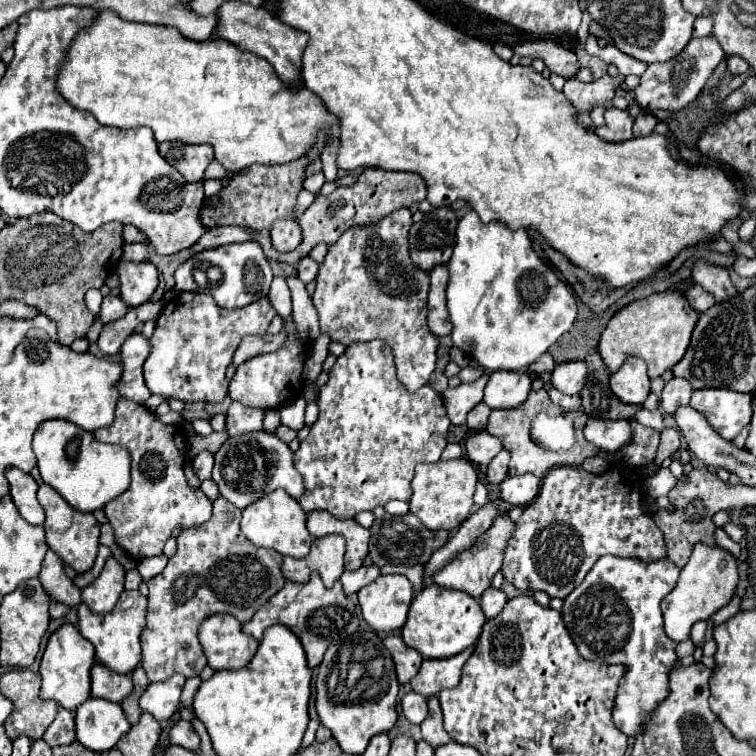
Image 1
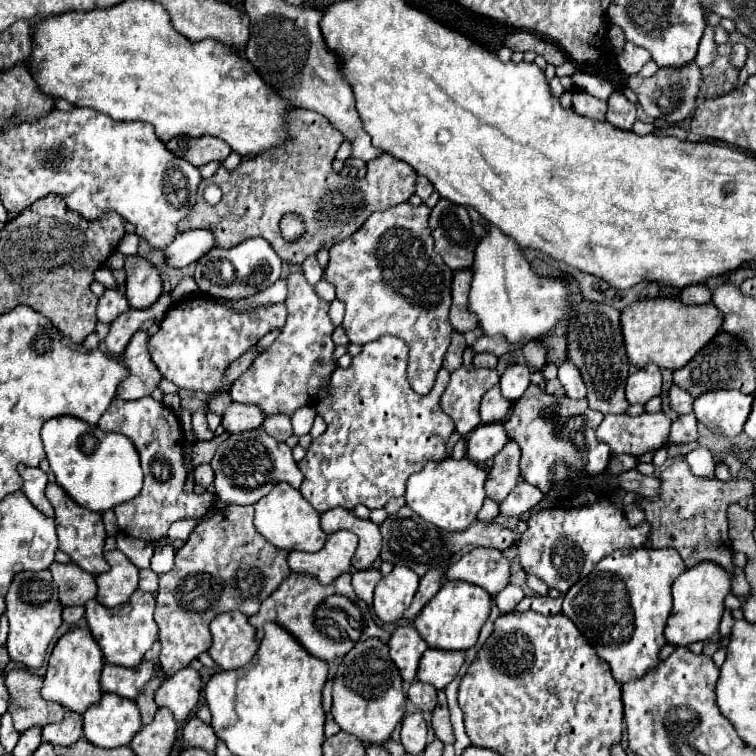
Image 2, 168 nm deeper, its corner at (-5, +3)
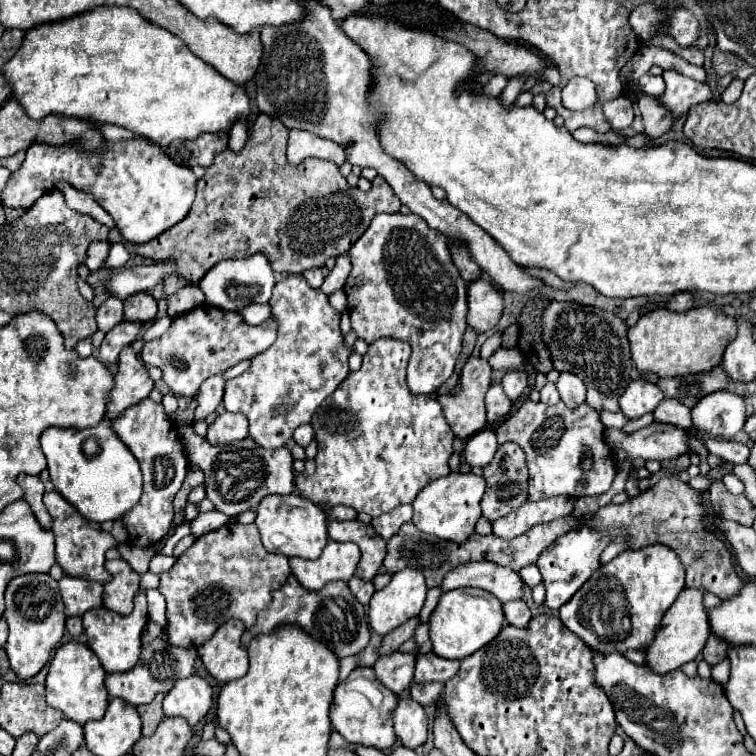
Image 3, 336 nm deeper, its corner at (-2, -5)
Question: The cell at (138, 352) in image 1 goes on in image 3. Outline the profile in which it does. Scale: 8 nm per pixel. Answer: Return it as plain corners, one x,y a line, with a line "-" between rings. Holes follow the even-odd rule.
125,347
119,355
119,371
115,375
115,385
107,393
106,419
115,419
131,407
133,403
149,397
153,389
153,379
149,377
145,365
131,347

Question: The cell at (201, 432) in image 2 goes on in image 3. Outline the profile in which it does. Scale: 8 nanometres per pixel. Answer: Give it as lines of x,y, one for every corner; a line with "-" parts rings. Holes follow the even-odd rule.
213,375
209,377
199,393
197,393
197,407
195,407
195,421
205,419
209,413
215,411
215,407
223,401
223,387
225,387
225,379
221,375

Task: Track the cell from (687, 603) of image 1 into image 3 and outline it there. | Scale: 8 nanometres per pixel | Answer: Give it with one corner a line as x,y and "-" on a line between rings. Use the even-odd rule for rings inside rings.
683,589
675,605
665,613
657,635
653,637
653,643
645,649
645,663
649,669
657,675
665,675
669,671
675,671
683,667
685,663
693,661
705,647
707,637
711,635
709,631
709,619
707,619
707,609
703,607
703,589

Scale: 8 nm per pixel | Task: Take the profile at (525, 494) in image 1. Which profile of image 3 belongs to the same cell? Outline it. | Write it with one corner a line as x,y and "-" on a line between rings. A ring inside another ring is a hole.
553,497
543,501
527,501
519,511
505,515
493,523
493,535
501,539
515,539
527,533
533,525
553,521
561,515
573,513
573,497

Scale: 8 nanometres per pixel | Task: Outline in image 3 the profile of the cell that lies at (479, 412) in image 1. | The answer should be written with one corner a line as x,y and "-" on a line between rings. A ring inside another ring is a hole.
495,383
495,385
489,387
485,403
487,403
487,421
491,425
503,421
511,413
511,409
513,409
513,401
507,399
507,395
503,395
501,383

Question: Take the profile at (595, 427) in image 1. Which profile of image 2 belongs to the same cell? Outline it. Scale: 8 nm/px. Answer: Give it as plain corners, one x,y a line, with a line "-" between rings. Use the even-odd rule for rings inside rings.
664,411
642,413
638,417
626,413
606,415
596,429
596,437
602,443
608,443
612,453
644,455
666,441
670,425
672,421

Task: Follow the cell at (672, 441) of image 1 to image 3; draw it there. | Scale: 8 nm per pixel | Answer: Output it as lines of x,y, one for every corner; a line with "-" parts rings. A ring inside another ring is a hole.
703,439
705,441
705,447
709,453
717,455
717,457
723,457
727,459
729,463
747,463
749,455
751,455
751,449
743,443
737,443
737,441
725,441
725,439

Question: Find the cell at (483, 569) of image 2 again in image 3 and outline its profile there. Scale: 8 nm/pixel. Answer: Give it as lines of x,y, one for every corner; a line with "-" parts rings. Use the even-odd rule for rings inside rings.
465,563
449,571
441,583
441,591
453,591
459,587
479,587
493,593
499,601
507,603
523,597
525,583
519,573
509,571
509,567
501,567
497,563

